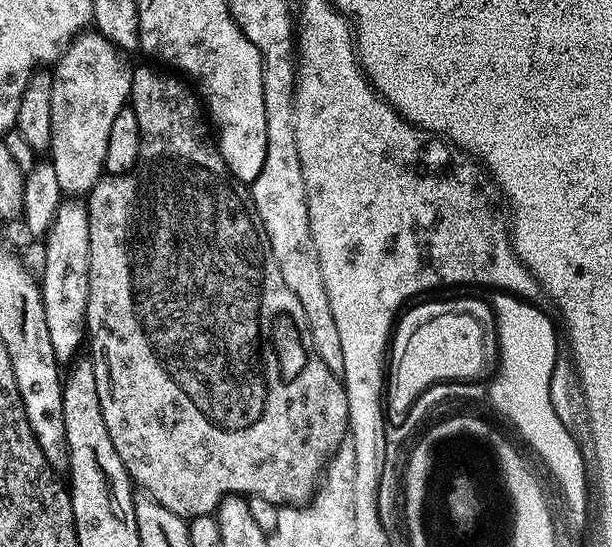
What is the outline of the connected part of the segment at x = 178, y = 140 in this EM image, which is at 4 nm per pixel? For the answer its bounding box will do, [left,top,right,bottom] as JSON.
[85,66,349,520]

